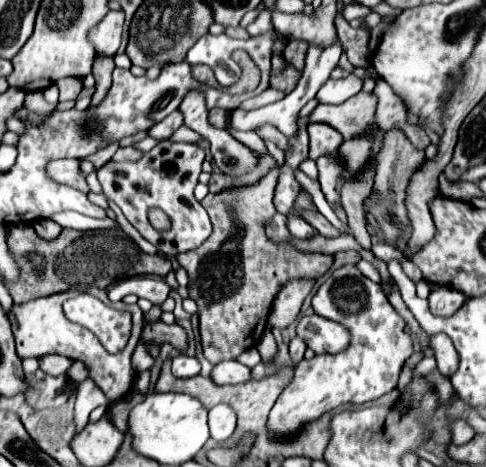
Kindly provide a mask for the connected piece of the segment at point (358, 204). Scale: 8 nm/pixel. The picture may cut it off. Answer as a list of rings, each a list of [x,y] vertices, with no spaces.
[[[363,172],[363,176],[357,176],[353,182],[345,182],[341,188],[341,202],[347,212],[347,220],[351,226],[351,234],[363,248],[371,248],[369,232],[367,232],[367,212],[363,210],[363,200],[369,196],[373,188],[373,176]]]

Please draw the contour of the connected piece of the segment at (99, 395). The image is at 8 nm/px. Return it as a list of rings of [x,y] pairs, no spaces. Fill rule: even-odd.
[[[83,380],[79,384],[79,392],[75,400],[75,434],[79,434],[87,426],[91,410],[105,404],[107,398],[103,396],[103,392],[99,392],[99,388],[95,388],[89,380]]]

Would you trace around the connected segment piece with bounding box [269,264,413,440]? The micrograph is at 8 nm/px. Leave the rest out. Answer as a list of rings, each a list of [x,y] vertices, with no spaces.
[[[343,264],[331,272],[313,296],[313,310],[323,318],[345,324],[353,340],[341,354],[319,354],[297,364],[293,382],[281,392],[269,414],[269,434],[277,440],[293,436],[303,424],[341,404],[363,404],[391,392],[397,388],[403,362],[413,354],[413,340],[405,332],[403,318],[389,304],[381,284],[363,276],[355,264]]]

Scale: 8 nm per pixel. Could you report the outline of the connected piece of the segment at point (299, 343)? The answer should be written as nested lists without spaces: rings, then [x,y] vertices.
[[[297,336],[297,338],[293,338],[291,342],[289,342],[289,352],[291,352],[291,360],[293,360],[293,366],[303,358],[303,354],[305,354],[305,350],[307,350],[307,344],[303,344],[303,340]]]

